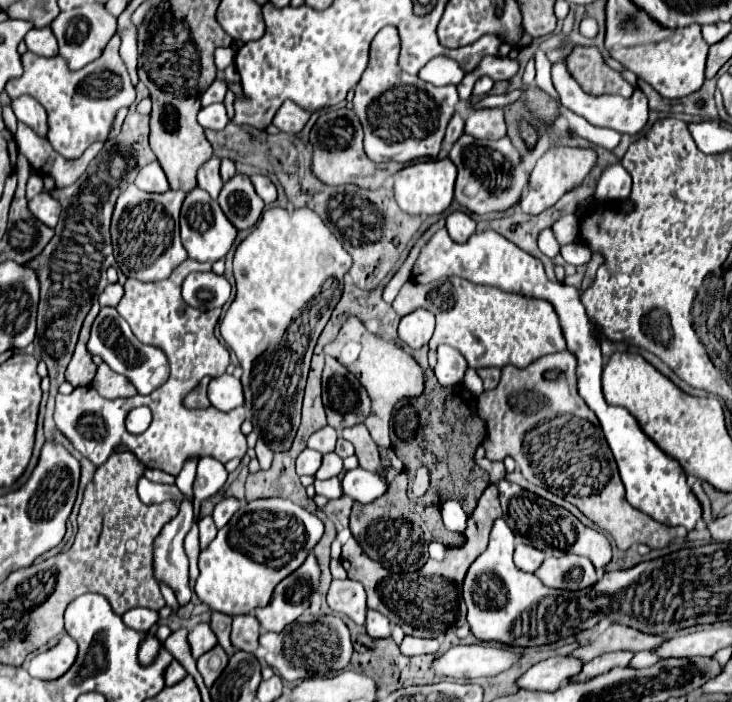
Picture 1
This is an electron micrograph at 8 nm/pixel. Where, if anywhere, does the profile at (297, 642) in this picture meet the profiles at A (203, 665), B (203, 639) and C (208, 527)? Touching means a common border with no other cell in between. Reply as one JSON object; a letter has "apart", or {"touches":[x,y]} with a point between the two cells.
{"A":"apart","B":"apart","C":"apart"}

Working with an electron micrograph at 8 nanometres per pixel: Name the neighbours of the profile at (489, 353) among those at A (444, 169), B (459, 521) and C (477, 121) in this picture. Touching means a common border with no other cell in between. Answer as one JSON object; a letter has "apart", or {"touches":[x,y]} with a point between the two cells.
{"A":"apart","B":"apart","C":"apart"}

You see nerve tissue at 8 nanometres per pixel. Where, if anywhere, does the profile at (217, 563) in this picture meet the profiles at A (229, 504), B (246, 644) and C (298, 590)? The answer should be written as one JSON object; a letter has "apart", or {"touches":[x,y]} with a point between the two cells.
{"A":{"touches":[231,516]},"B":{"touches":[242,614]},"C":{"touches":[279,582]}}

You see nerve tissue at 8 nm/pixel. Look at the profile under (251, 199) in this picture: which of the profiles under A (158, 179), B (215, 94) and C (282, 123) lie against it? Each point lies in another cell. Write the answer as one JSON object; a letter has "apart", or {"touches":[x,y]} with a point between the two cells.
{"A":"apart","B":"apart","C":"apart"}

